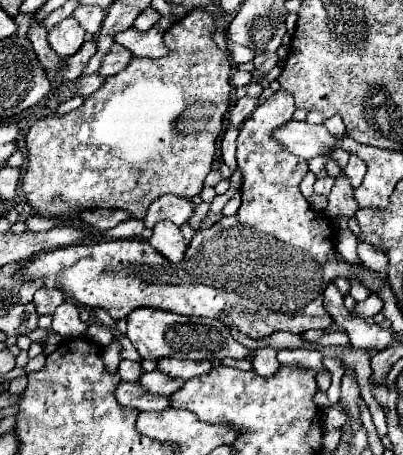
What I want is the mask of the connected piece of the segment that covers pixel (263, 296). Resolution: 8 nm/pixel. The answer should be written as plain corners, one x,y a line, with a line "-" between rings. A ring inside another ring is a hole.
278,90
266,98
242,124
236,142
236,158
242,172
242,206
234,216
222,218
208,230
198,230
182,262
168,262
150,246
148,240
108,240
90,246
76,244
42,252
28,260
24,268
16,272
16,276
22,282
42,278
44,286
56,286
68,298
84,306
100,306
108,310
114,320
126,318
132,310
146,306
184,316
220,318
226,326
234,326
240,334
254,340
262,340
278,330
292,334
304,334
306,330
326,330
332,324
332,318
322,306
322,294
330,282
334,282
338,276
346,276
348,280
358,278
370,292
378,292
384,286
384,278
372,270
366,270
362,264
352,266
340,258
334,248
333,224
322,212
312,210
306,198
300,194
298,184
308,172
308,162
286,152
270,136
274,128
292,120
294,110
294,98
288,92

